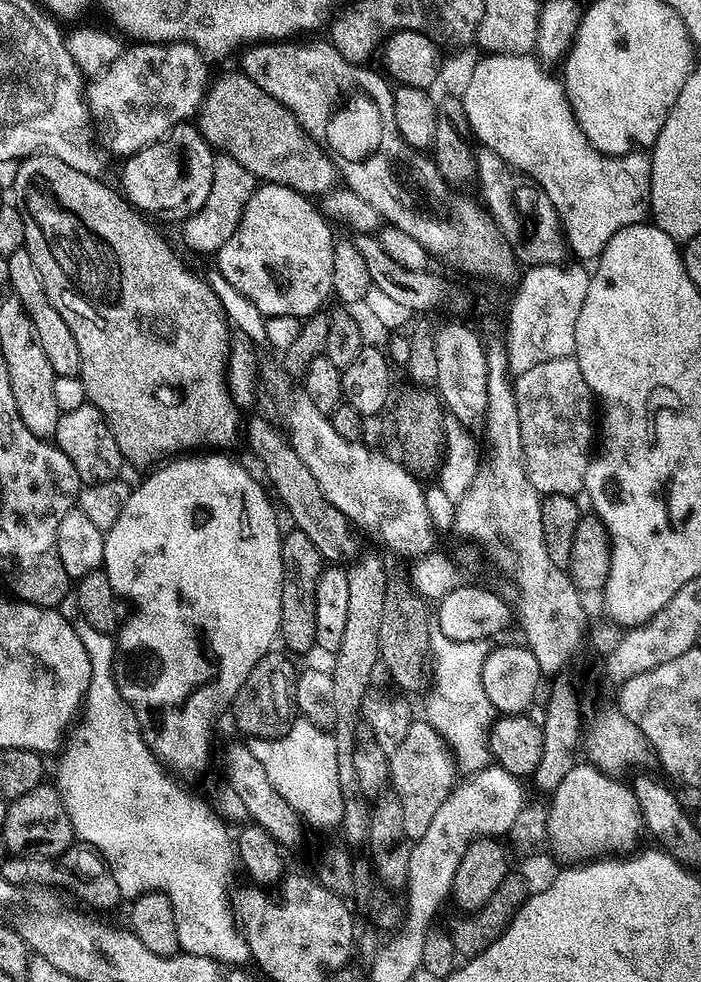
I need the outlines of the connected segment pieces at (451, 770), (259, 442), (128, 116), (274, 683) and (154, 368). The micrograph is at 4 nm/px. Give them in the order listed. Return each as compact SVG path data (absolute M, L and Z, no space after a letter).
M415 719L408 728L395 758L388 764L388 782L401 814L403 835L412 842L424 835L436 809L449 794L458 776L458 766L447 744L425 719Z
M260 416L250 417L248 425L246 424L247 420L242 428L242 436L248 439L248 448L256 455L256 460L264 471L263 479L271 495L275 497L278 504L280 499L279 507L281 509L284 507L288 511L289 518L296 523L293 524L295 531L306 534L306 538L310 538L310 542L318 550L321 561L342 562L338 560L348 559L351 561L357 555L356 540L352 537L352 534L354 535L352 524L323 498L322 491L314 482L314 477L285 439L285 433L273 421L272 425L270 421L263 420Z
M136 42L131 46L133 48L125 47L108 70L100 77L95 77L86 88L89 112L108 136L105 141L103 139L103 147L111 155L113 152L114 155L120 156L119 158L133 156L135 152L142 150L148 144L161 140L163 136L168 135L169 130L175 124L191 121L199 113L200 104L210 87L209 61L193 44Z
M273 650L267 652L246 674L246 682L242 682L231 697L232 716L236 719L236 724L245 732L245 737L258 740L270 740L280 735L288 727L294 716L294 671L292 664L287 660L289 657L283 651Z
M37 154L19 161L16 177L10 189L11 195L16 195L14 203L26 222L24 247L28 249L30 258L34 258L34 266L38 266L42 286L46 286L46 294L50 302L54 302L54 310L58 310L58 314L66 318L66 326L70 326L70 334L74 334L74 342L78 342L78 351L82 354L82 370L79 378L82 386L86 386L88 403L102 410L114 434L114 442L118 442L118 450L124 455L129 465L148 464L147 466L152 466L183 450L199 449L196 448L199 444L209 444L212 447L209 449L212 450L227 449L224 447L235 436L238 436L241 420L236 404L231 400L226 379L230 325L224 315L224 309L221 308L207 283L201 277L199 280L180 265L179 258L172 253L167 242L148 225L151 223L137 212L119 191L116 193L102 183L104 182L97 177L82 174L82 170L74 170L74 166L66 166L62 158Z

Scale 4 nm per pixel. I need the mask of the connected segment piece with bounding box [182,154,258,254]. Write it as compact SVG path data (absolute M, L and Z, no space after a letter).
M220 154L214 162L214 182L210 182L210 195L202 202L202 210L183 221L184 244L192 252L209 252L215 254L222 246L226 246L230 234L238 230L238 222L242 222L242 210L246 210L246 202L256 192L258 181L255 176L242 166L233 156Z

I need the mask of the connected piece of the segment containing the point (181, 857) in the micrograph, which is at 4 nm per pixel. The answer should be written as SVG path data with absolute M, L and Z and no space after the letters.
M83 622L76 624L76 633L78 638L82 638L82 646L86 646L86 654L90 658L90 686L82 706L80 729L79 724L75 729L76 741L73 744L71 741L63 749L55 780L70 814L75 839L99 853L108 865L108 873L117 883L121 897L135 898L144 892L167 892L174 906L174 926L178 926L181 953L202 955L227 965L240 962L236 960L248 956L248 947L232 918L230 886L227 885L228 871L232 864L234 866L233 833L227 832L225 821L216 816L209 801L203 795L187 792L175 780L175 775L168 776L169 769L148 748L140 733L138 718L120 693L116 681L118 653L115 639Z

